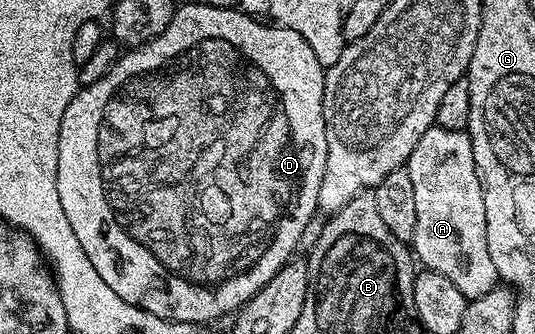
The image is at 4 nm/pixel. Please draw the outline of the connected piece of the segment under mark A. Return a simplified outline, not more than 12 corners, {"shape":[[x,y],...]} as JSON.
{"shape":[[466,131],[425,132],[405,164],[413,255],[468,301],[499,274]]}

